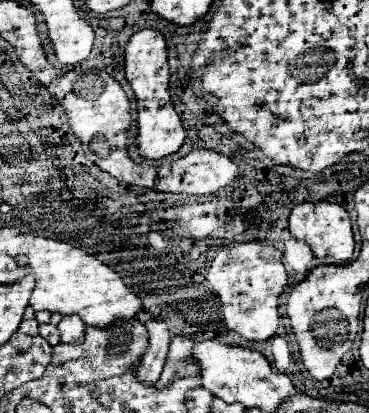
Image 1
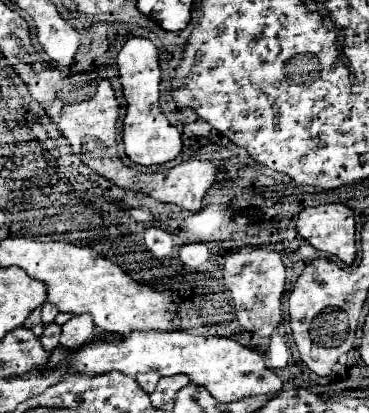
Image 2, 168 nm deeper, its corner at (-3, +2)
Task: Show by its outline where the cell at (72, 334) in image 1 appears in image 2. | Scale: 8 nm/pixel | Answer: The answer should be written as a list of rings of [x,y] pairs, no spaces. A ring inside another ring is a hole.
[[[87,314],[73,316],[69,322],[63,324],[61,346],[65,346],[65,348],[79,348],[79,346],[83,346],[93,334],[95,334],[95,324],[93,324],[91,316],[87,316]]]

